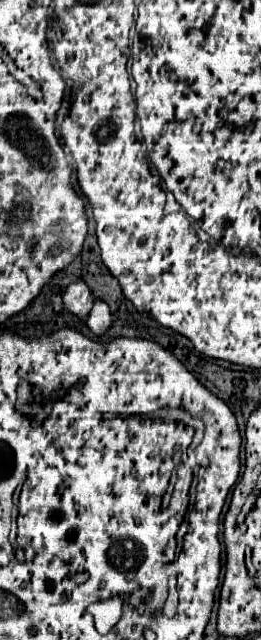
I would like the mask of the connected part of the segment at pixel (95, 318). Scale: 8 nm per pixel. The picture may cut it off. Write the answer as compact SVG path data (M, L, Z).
M95 300L95 306L87 318L87 326L91 328L91 332L95 336L103 336L109 332L109 328L113 326L113 318L109 312L109 306L105 306L103 300Z

